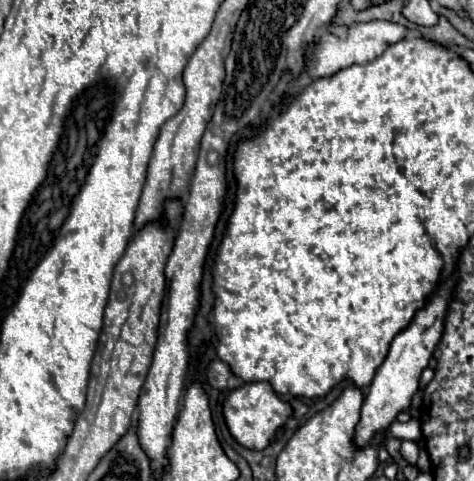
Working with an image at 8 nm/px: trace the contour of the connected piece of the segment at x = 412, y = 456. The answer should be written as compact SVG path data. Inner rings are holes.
M402 440L400 454L402 454L410 464L416 464L416 460L418 460L418 444L412 442L412 440Z

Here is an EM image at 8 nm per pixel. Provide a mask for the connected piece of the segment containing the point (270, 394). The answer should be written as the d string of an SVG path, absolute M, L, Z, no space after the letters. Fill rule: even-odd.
M262 382L244 384L232 390L224 402L224 418L230 434L250 450L264 450L290 416L292 416L292 406L280 400L276 392L270 388L270 384L262 384Z

